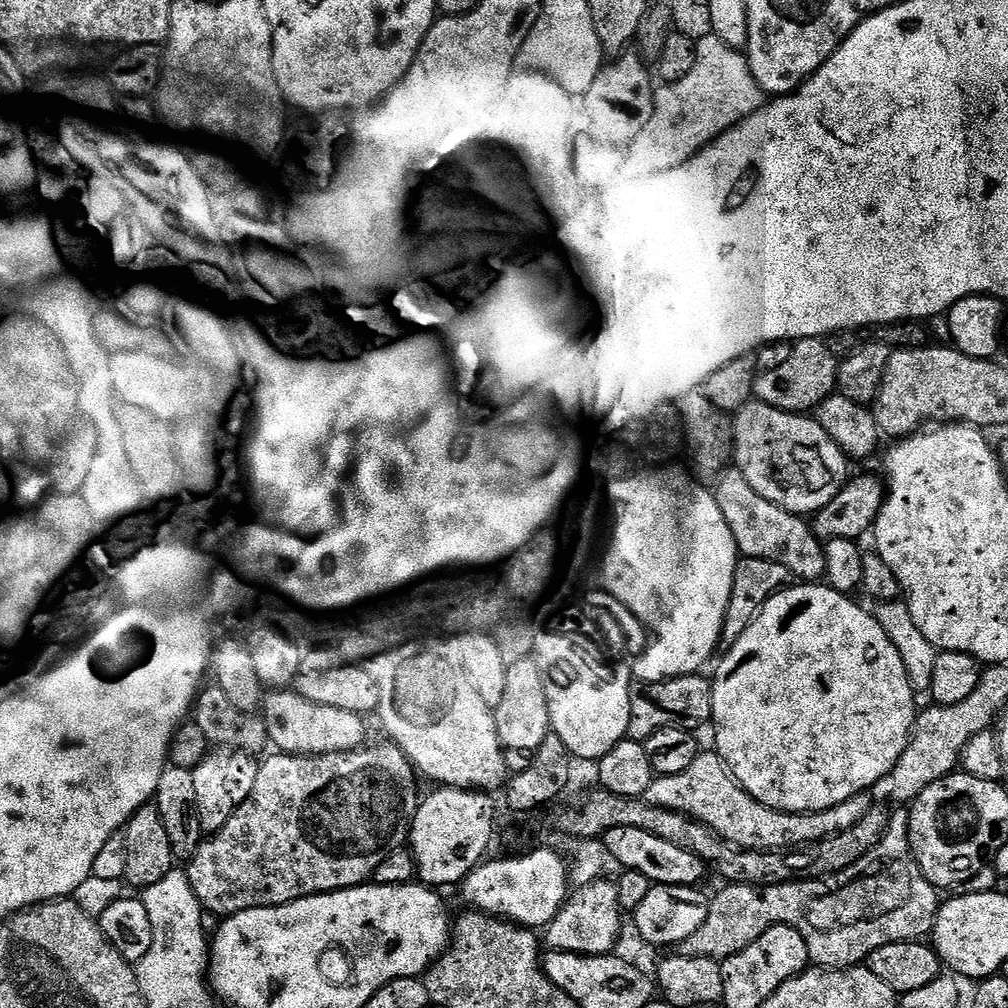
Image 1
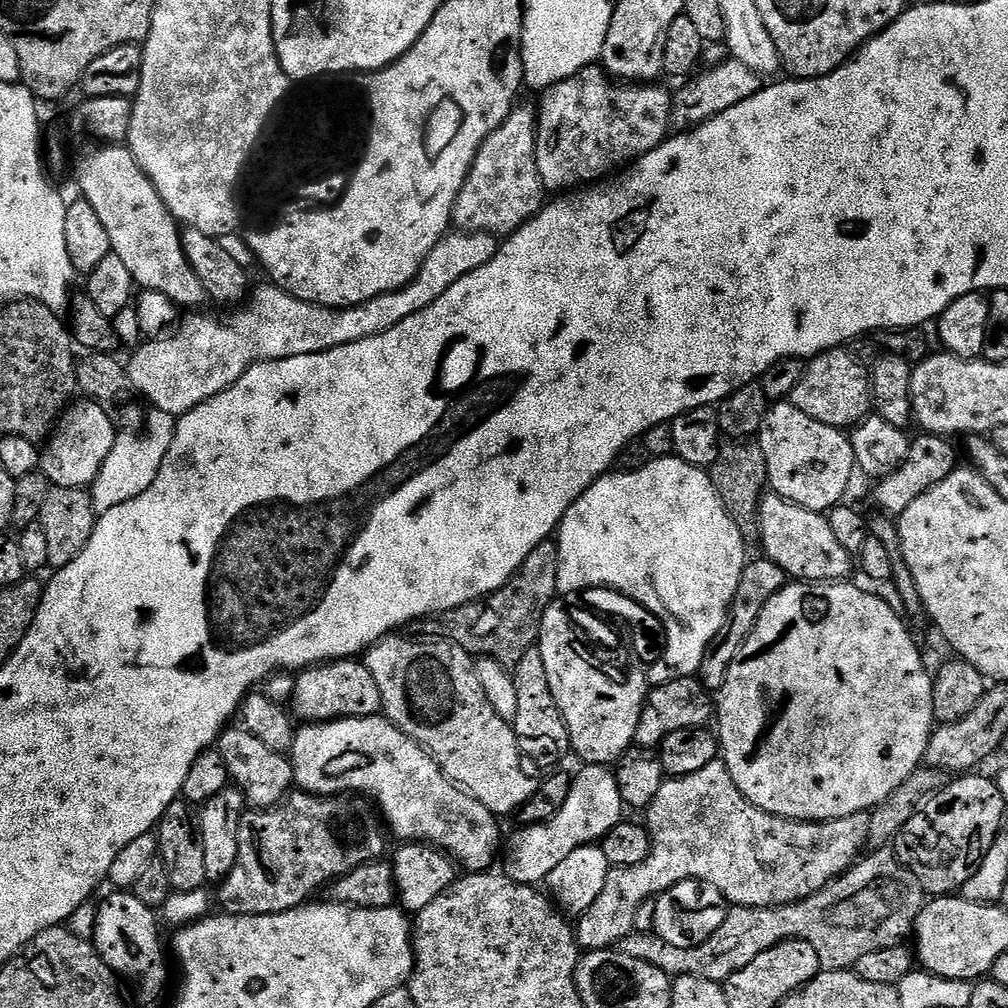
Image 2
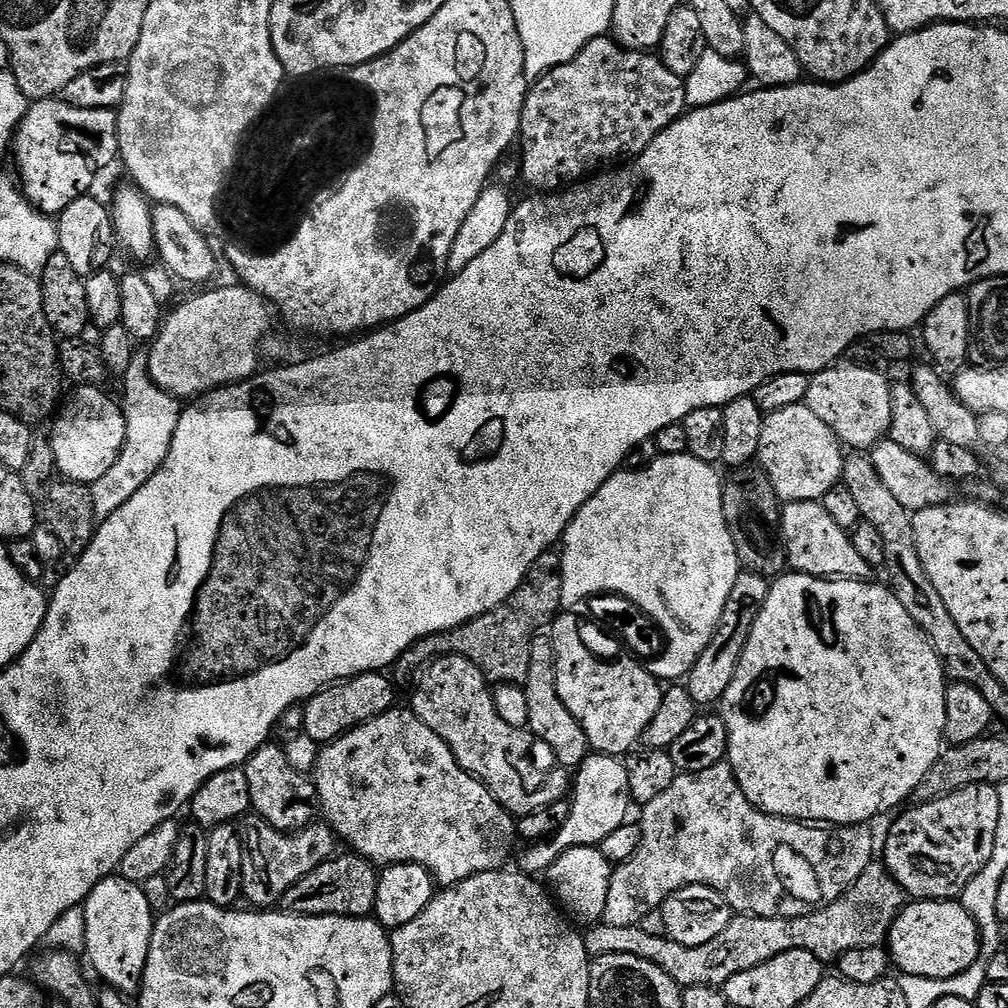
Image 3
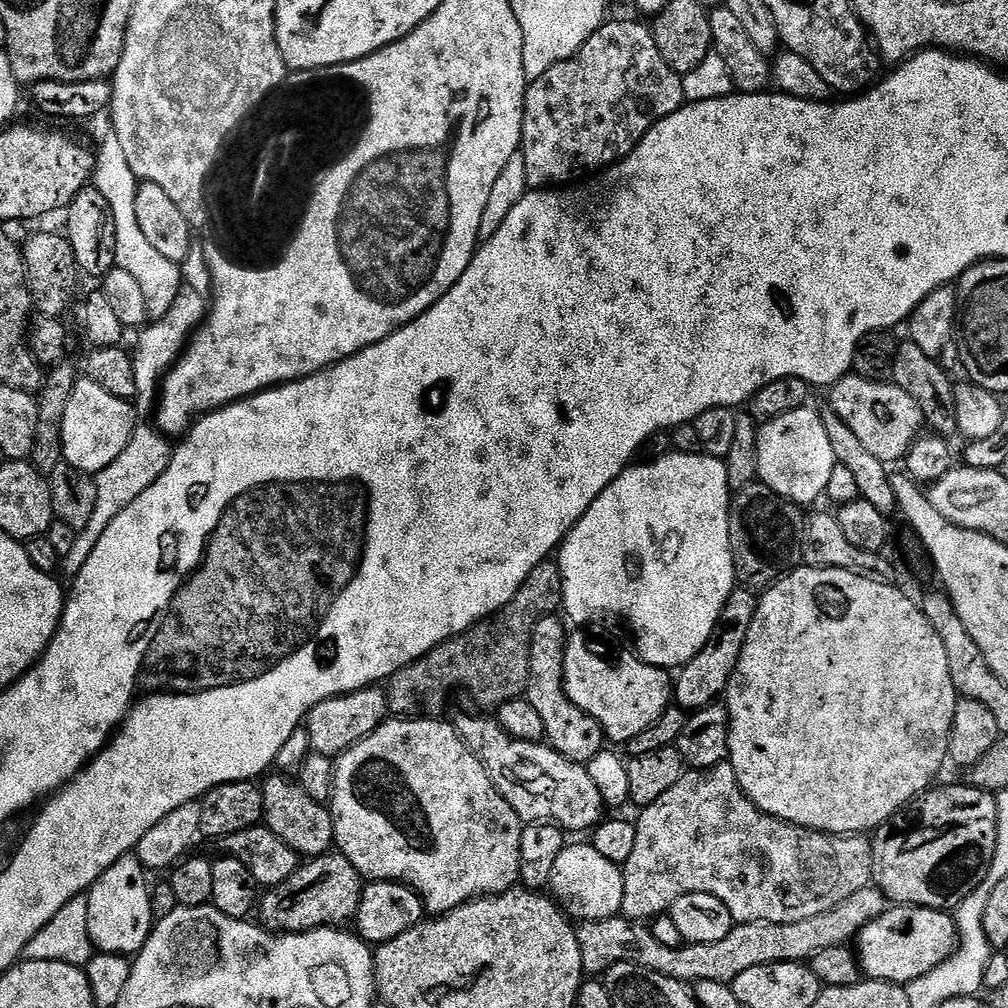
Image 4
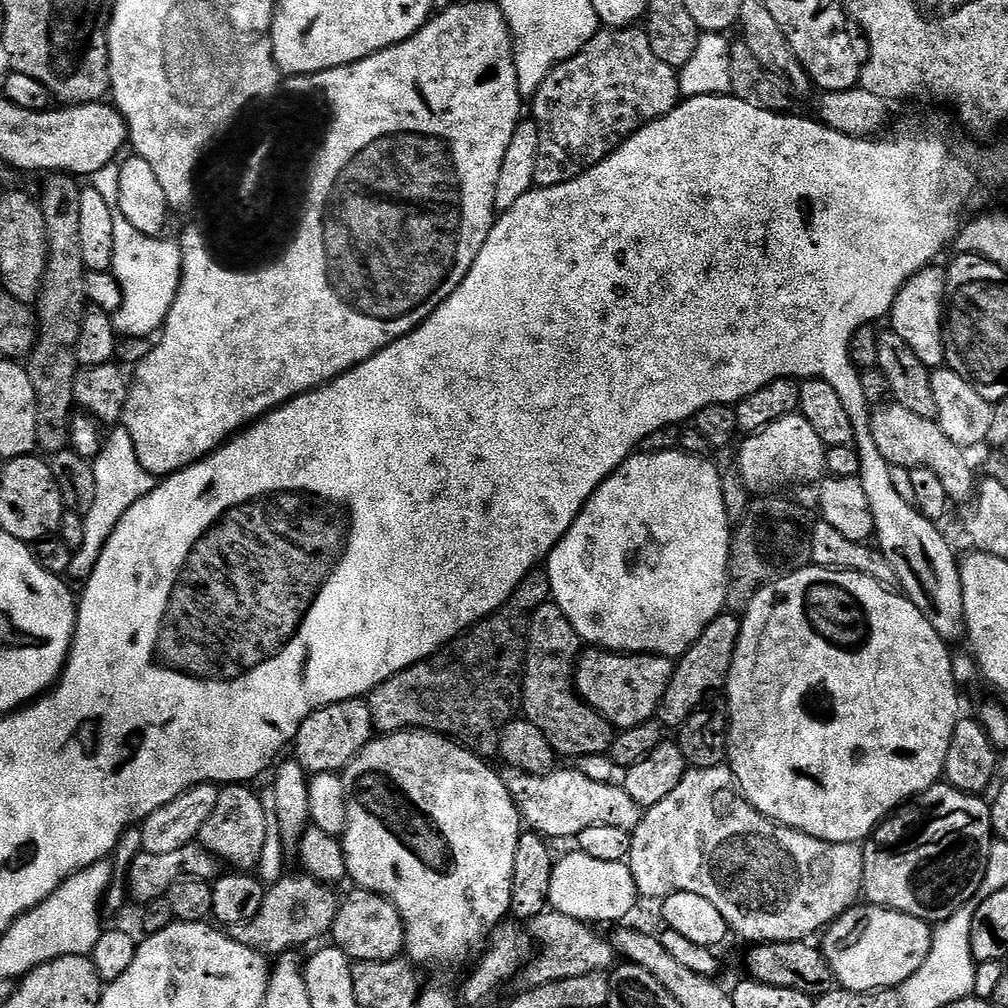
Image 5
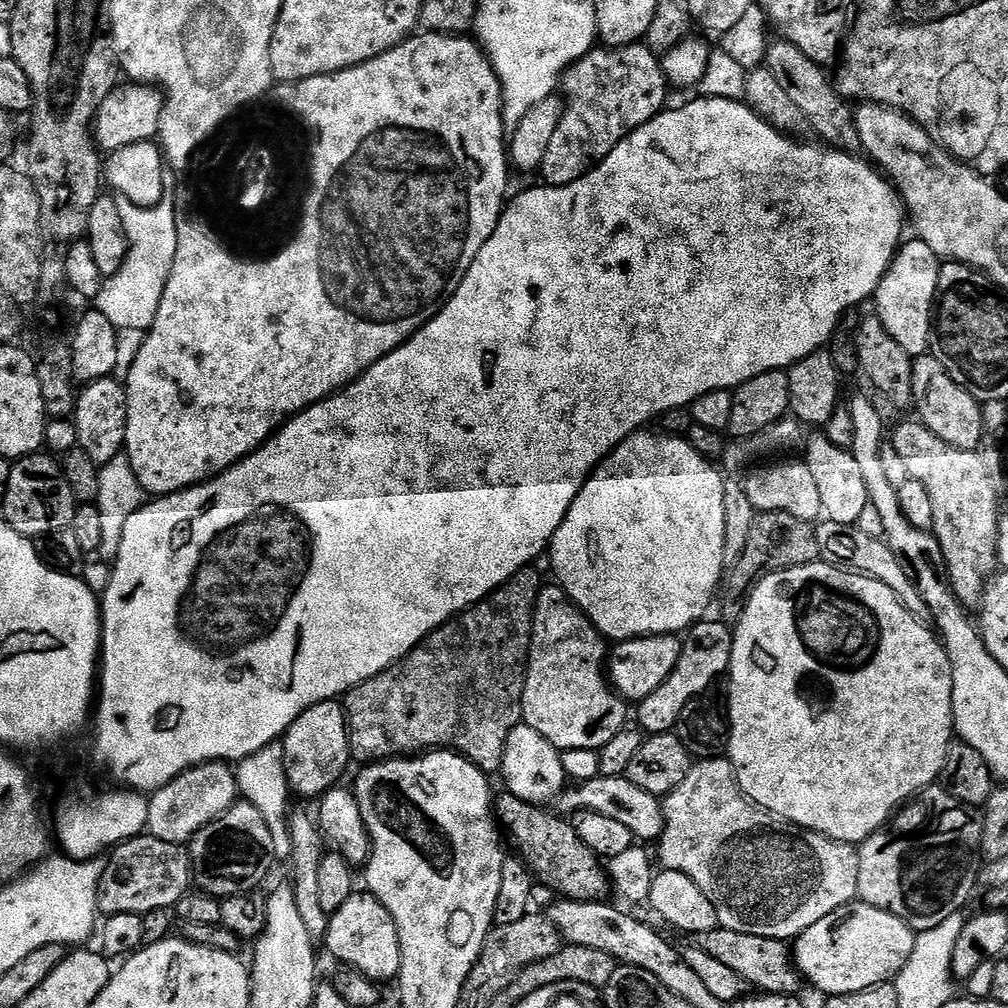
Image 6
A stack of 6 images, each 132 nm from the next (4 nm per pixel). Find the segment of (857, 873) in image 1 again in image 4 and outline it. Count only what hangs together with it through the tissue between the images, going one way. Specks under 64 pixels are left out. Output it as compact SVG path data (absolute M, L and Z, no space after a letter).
M869 886L858 890L858 894L850 894L850 898L838 902L836 908L826 910L814 918L806 918L802 922L736 924L730 930L730 934L722 938L722 942L685 943L681 947L671 948L658 942L647 923L629 920L623 914L583 925L578 935L584 970L588 974L603 974L616 964L636 964L639 968L675 980L708 980L731 985L732 980L738 978L738 974L744 973L745 970L754 970L754 966L808 962L819 952L831 952L841 946L851 945L861 930L874 918L881 916L885 910L886 901L880 889Z

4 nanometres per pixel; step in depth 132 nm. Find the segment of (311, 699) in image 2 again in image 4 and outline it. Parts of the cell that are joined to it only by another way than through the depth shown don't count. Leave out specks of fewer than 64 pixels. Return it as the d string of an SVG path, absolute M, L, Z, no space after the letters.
M380 686L360 688L357 692L348 692L345 696L318 702L318 706L314 706L314 710L310 710L306 717L308 748L318 755L339 758L348 748L369 736L389 716L388 693Z

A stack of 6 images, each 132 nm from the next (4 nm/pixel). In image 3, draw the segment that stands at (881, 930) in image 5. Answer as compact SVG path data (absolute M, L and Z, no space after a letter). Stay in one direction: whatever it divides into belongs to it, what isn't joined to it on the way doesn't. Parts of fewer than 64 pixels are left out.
M917 900L905 903L899 918L888 932L886 947L891 963L895 967L897 964L903 975L945 980L962 974L980 959L980 928L963 904L956 900Z

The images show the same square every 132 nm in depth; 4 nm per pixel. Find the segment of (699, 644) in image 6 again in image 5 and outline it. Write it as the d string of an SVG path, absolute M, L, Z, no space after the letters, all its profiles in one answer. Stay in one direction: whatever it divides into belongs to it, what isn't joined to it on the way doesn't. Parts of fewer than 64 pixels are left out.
M721 614L709 622L704 633L699 636L691 648L679 657L672 679L660 699L658 720L661 725L669 724L673 730L679 729L687 720L693 719L696 707L704 700L704 695L725 679L728 666L732 663L732 652L736 648L736 639L740 636L740 620L732 614Z

